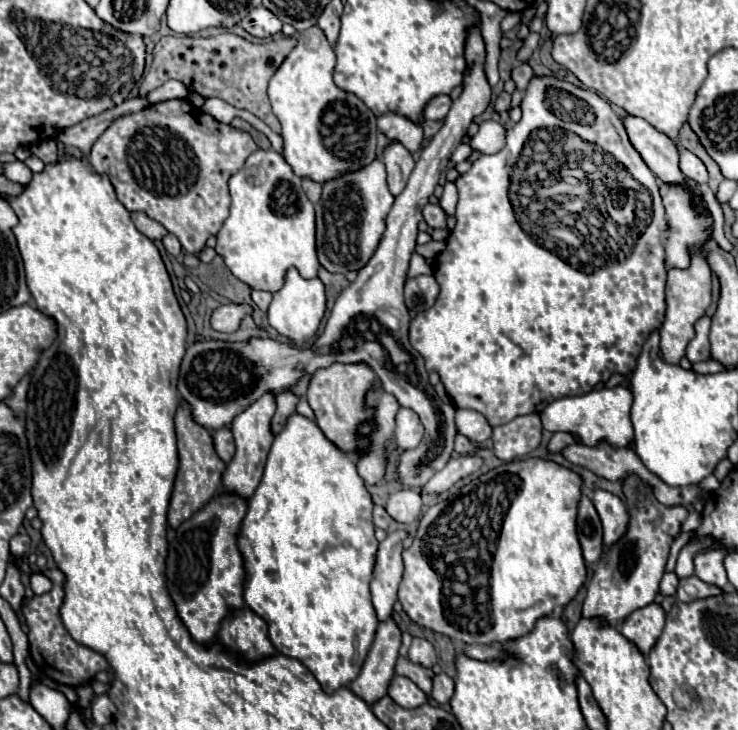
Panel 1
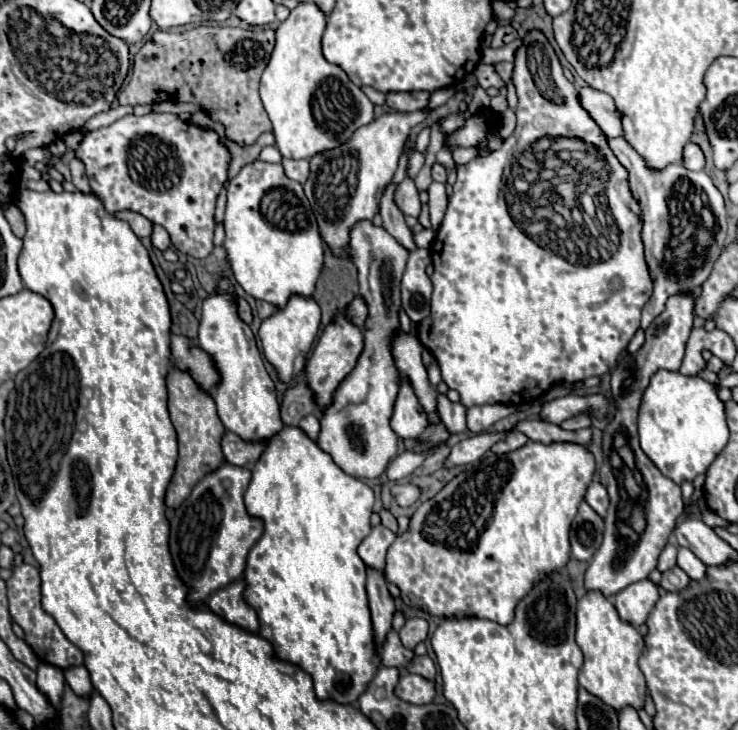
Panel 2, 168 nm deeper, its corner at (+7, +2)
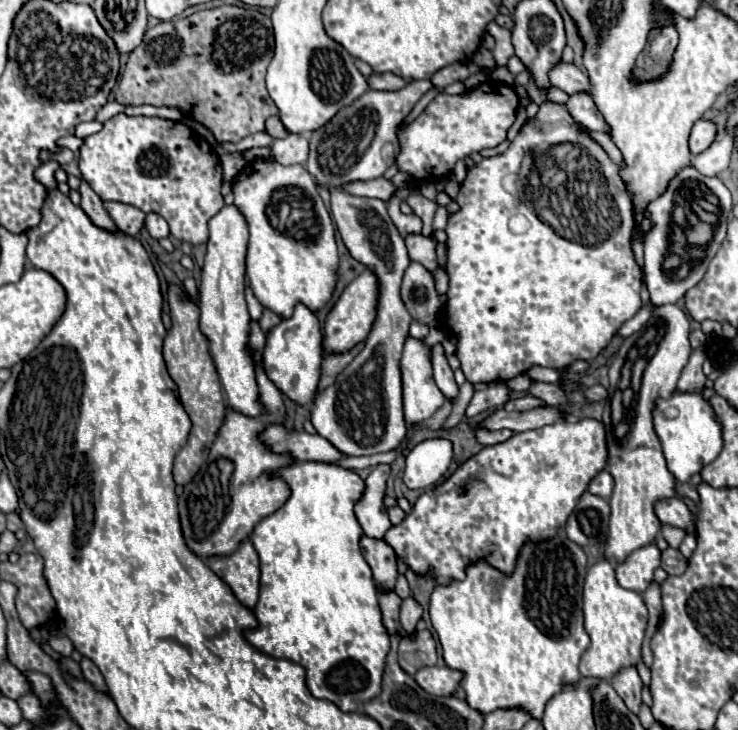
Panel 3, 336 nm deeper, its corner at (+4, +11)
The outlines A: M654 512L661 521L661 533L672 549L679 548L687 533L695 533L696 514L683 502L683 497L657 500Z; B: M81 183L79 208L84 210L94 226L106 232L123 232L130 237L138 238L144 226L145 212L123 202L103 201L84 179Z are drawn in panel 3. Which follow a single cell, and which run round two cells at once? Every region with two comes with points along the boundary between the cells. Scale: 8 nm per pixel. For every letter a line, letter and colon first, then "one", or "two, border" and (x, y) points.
A: two, border (661, 525), (669, 523), (687, 532)
B: two, border (103, 201), (103, 207), (119, 231)

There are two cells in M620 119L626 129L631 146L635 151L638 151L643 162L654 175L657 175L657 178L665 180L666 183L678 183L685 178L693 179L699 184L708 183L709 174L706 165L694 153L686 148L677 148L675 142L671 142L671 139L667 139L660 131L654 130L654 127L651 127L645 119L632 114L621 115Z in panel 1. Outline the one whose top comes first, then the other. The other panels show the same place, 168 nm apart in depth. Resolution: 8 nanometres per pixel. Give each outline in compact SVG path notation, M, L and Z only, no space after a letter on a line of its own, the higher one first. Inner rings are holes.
M632 114L621 115L620 119L631 146L657 178L666 183L678 183L685 179L679 167L679 148L675 142L654 130L645 119Z
M679 148L679 167L685 178L693 179L699 184L708 183L709 174L706 165L686 148Z

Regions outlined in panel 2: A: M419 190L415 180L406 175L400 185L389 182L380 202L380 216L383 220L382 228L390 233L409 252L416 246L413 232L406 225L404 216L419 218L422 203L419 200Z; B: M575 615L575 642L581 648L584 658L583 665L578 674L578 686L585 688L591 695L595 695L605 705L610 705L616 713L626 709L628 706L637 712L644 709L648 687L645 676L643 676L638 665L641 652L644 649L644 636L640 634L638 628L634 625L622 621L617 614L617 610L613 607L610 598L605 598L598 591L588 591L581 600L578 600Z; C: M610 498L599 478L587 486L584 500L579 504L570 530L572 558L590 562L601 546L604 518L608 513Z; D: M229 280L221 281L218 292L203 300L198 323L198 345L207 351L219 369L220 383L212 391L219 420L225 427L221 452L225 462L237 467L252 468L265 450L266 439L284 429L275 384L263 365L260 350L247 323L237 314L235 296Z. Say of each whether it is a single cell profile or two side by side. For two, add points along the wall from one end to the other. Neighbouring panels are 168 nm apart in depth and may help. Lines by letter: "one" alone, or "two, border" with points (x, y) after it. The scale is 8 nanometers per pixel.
A: two, border (398, 185), (393, 195), (394, 202), (404, 215)
B: one
C: two, border (583, 500), (593, 509), (603, 518)
D: two, border (226, 431), (234, 432), (247, 442), (265, 441)

